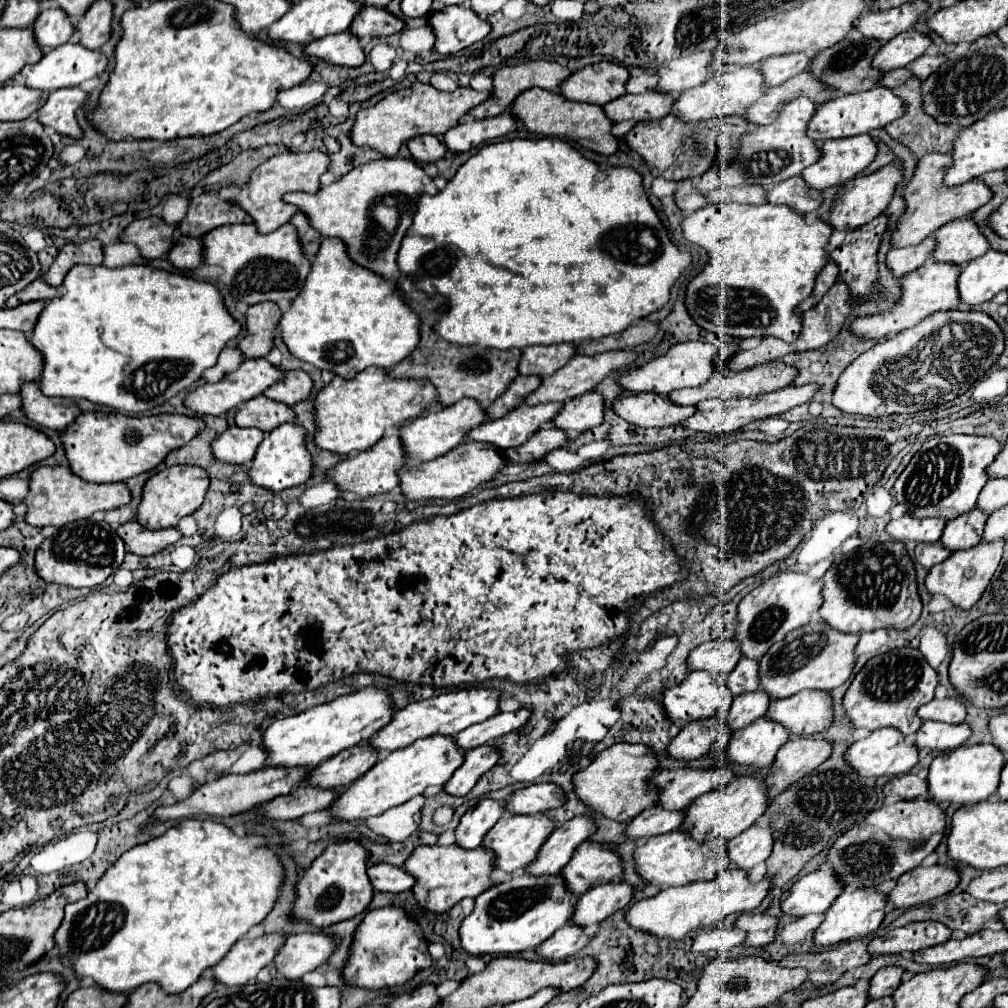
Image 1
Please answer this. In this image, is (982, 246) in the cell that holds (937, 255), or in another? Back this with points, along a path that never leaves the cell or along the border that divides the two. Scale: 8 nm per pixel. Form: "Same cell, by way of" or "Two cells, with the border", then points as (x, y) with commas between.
Same cell, by way of (959, 244)

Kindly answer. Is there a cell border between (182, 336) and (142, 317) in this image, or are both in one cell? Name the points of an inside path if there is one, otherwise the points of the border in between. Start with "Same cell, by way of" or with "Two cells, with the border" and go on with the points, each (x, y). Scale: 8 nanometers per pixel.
Same cell, by way of (164, 320)

